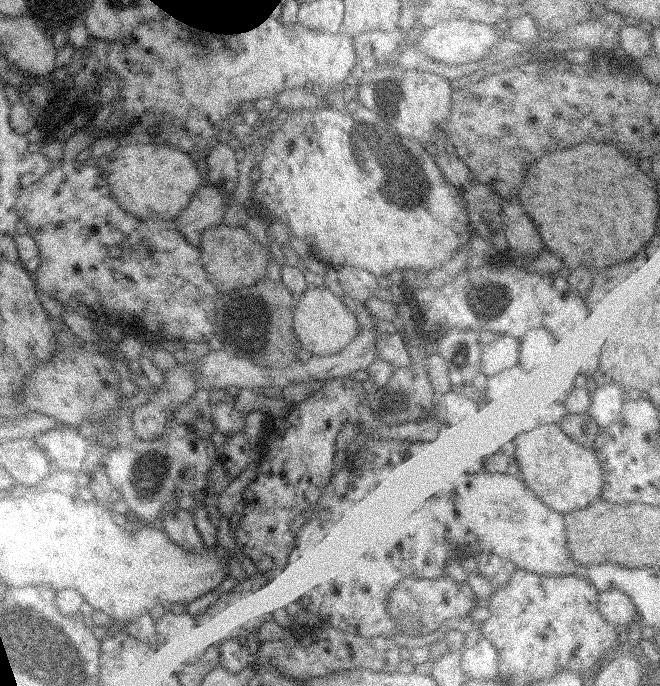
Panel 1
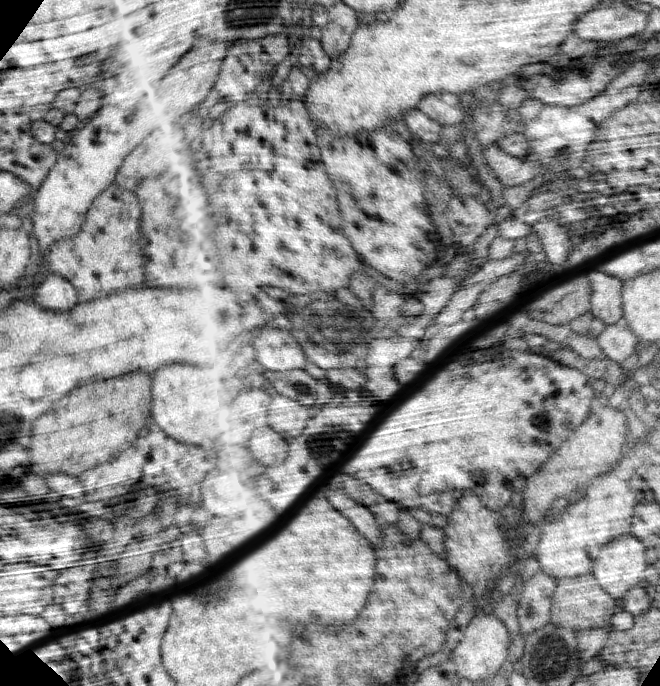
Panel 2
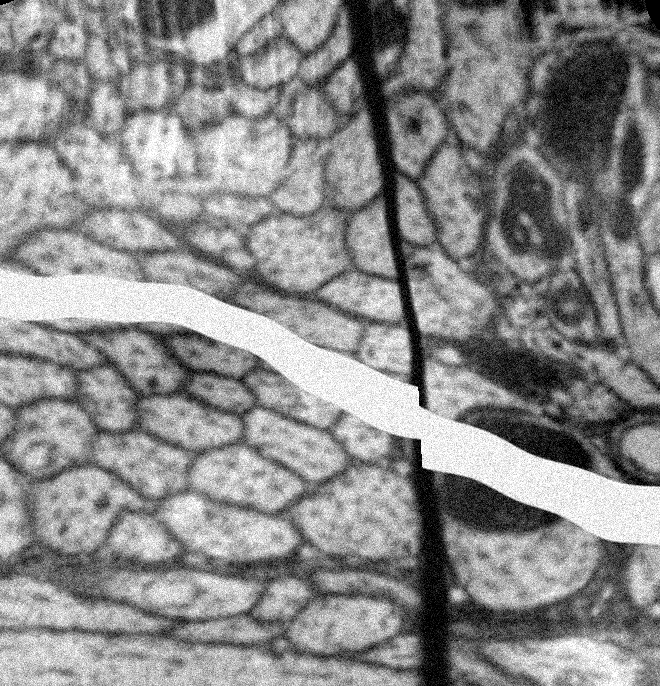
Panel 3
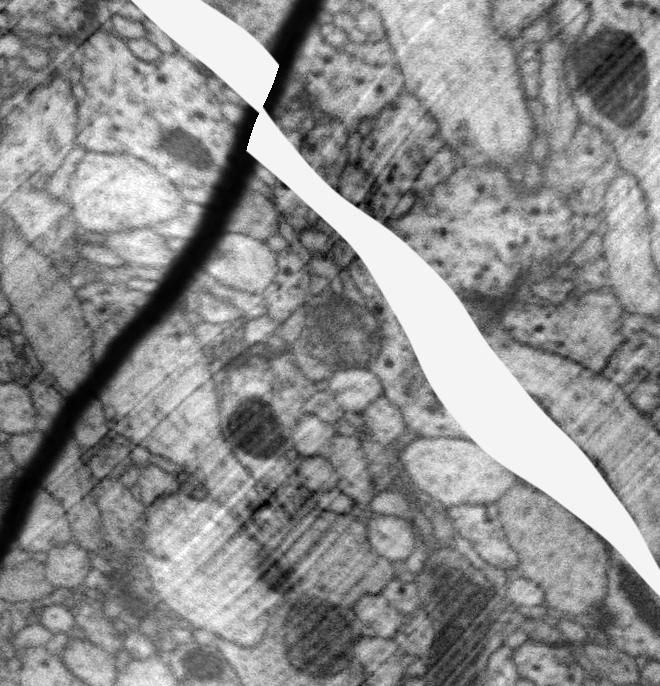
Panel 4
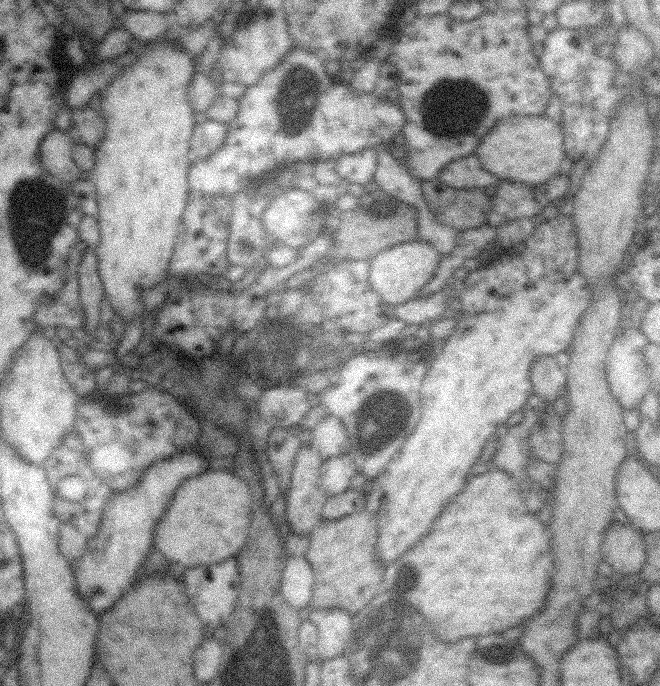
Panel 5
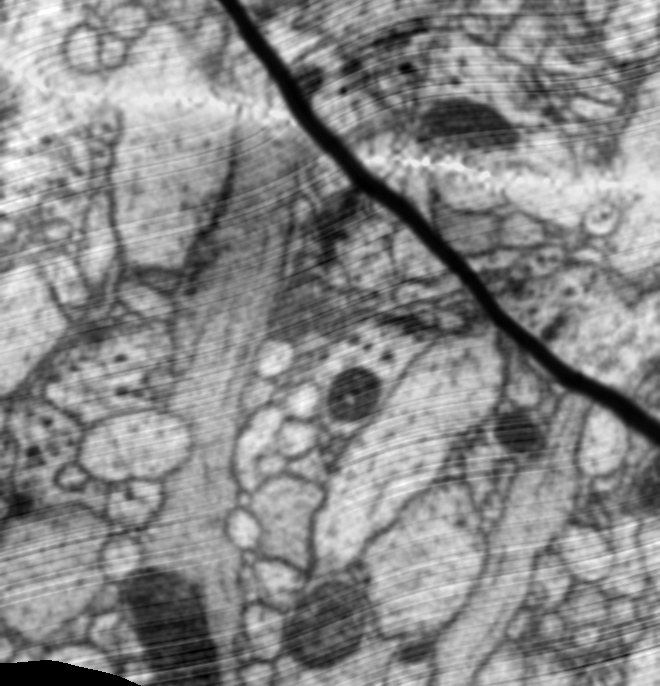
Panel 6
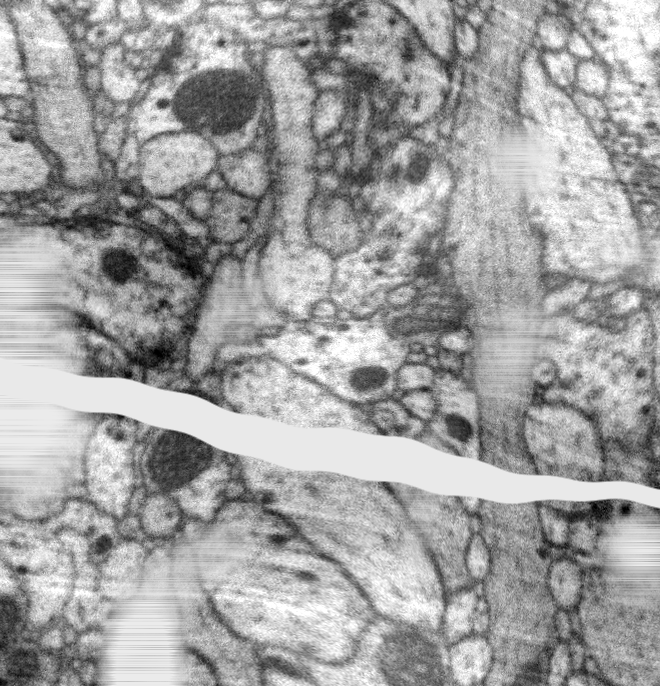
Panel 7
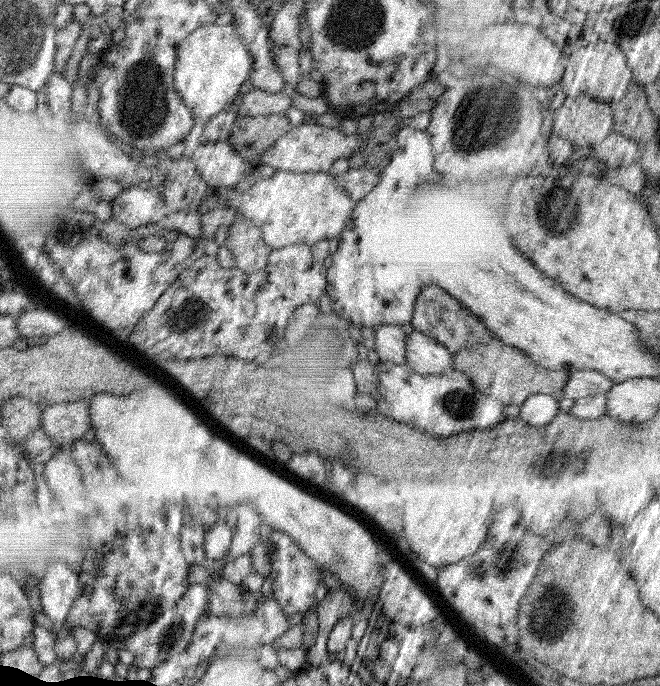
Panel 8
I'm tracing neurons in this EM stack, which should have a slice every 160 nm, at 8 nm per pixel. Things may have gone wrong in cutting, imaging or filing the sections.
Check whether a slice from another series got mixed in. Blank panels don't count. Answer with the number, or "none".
3

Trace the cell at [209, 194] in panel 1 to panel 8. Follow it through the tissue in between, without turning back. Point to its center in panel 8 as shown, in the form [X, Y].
[220, 166]

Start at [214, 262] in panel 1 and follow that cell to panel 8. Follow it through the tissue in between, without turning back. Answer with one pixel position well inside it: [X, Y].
[253, 136]

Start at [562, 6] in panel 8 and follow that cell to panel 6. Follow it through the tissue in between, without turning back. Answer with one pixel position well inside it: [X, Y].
[629, 580]

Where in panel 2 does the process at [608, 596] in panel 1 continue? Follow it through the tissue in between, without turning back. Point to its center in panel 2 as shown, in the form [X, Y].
[52, 292]

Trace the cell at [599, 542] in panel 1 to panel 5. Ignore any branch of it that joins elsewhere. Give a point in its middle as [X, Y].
[147, 651]

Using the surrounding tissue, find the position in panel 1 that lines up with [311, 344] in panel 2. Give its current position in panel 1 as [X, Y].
[422, 401]

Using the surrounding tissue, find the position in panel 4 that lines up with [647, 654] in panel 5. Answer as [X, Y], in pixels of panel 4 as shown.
[82, 665]

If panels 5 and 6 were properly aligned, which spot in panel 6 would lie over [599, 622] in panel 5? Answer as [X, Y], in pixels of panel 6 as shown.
[512, 643]

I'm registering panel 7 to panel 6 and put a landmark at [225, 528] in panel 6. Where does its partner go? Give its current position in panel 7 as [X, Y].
[489, 556]

